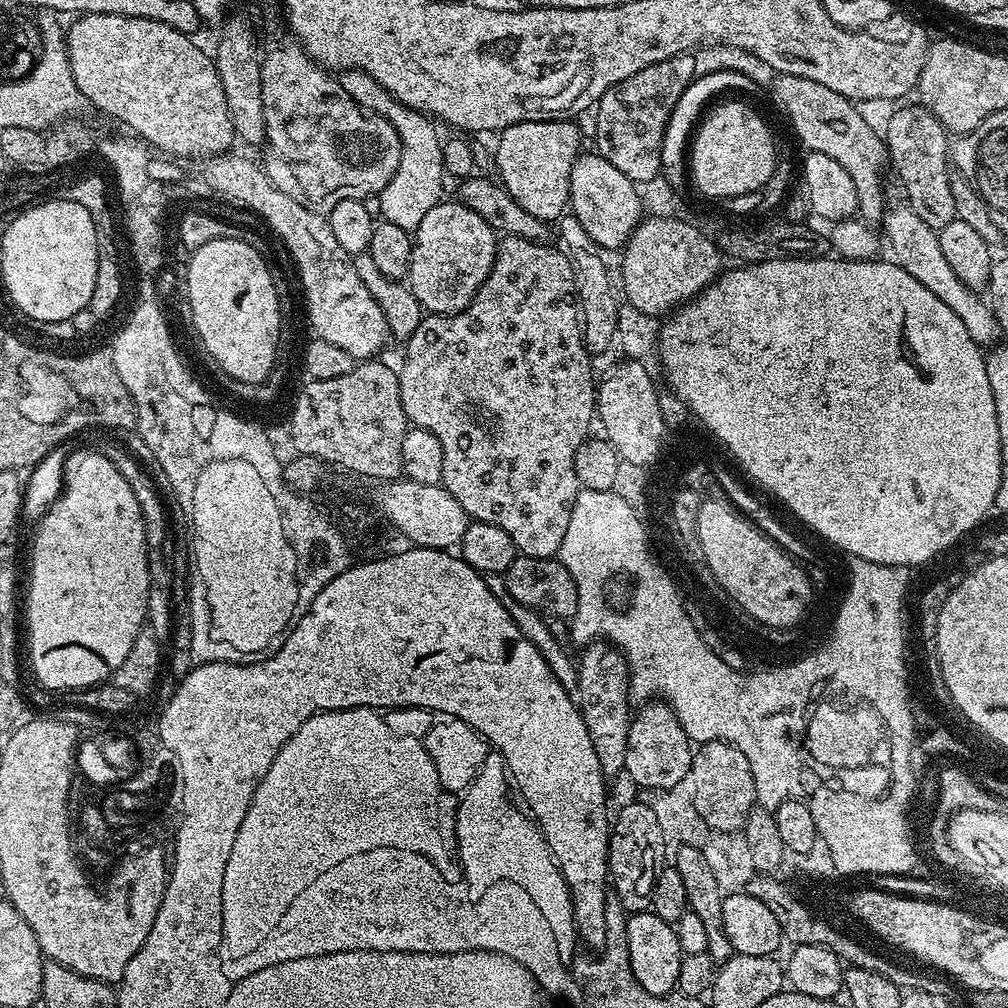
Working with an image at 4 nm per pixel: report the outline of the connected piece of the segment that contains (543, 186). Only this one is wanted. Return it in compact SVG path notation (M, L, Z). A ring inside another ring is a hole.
M571 119L531 120L505 128L496 144L496 172L510 198L527 213L556 222L569 207L570 170L582 151L580 132Z

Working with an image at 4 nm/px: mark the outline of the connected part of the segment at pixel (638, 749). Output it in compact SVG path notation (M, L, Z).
M648 702L641 708L644 709L631 717L623 771L640 790L674 787L688 776L692 765L693 741L688 739L686 730L682 730L682 722L678 722L674 710L666 702Z

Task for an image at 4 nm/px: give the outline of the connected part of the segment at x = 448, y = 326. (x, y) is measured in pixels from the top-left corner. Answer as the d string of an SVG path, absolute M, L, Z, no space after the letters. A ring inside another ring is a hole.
M505 235L505 236L504 236L504 237L503 237L503 239L501 239L501 240L500 240L500 241L499 241L499 243L497 243L497 246L496 246L496 261L495 261L495 262L494 262L494 264L493 264L493 266L492 266L492 269L491 269L491 270L490 270L490 274L489 274L489 275L488 275L488 277L487 277L487 278L486 278L486 282L482 282L482 286L481 286L481 287L480 287L480 289L479 289L479 290L478 290L478 294L474 294L474 298L473 298L473 299L472 299L472 301L471 301L471 302L470 302L470 306L466 306L466 307L465 307L465 308L464 308L464 309L463 309L463 310L461 310L461 311L460 311L460 312L454 312L454 313L452 313L452 315L450 315L450 316L437 316L437 315L435 315L435 314L428 314L428 315L425 315L425 316L424 316L424 317L423 317L423 319L421 319L421 322L420 322L420 325L419 325L419 326L418 326L418 330L414 330L414 334L413 334L413 335L412 335L412 336L411 336L411 337L410 337L410 339L408 339L408 341L406 341L406 343L405 343L405 344L404 344L404 345L403 345L403 348L404 348L404 365L402 365L402 366L401 366L401 365L399 365L399 368L398 368L398 375L399 375L399 378L400 378L400 393L401 393L401 394L402 394L402 410L403 410L403 411L404 411L404 413L405 413L405 414L406 414L406 418L407 418L407 419L408 419L408 423L409 423L409 425L411 425L411 427L414 427L414 428L421 428L421 429L422 429L422 430L430 430L430 434L434 434L434 438L438 438L438 442L442 442L442 483L443 483L443 485L444 485L444 488L445 488L445 489L446 489L446 490L447 490L447 492L449 492L449 493L450 493L450 494L454 494L454 498L458 498L458 506L462 506L462 510L466 510L466 514L467 514L467 515L468 515L468 516L469 516L469 518L471 518L471 519L472 519L472 520L473 520L473 521L477 521L477 520L481 520L481 521L482 521L482 522L486 522L486 523L487 523L487 524L497 524L497 525L498 525L498 526L499 526L499 528L501 528L501 529L502 529L502 530L506 530L506 534L510 534L510 538L511 538L511 539L512 539L512 541L513 541L513 542L514 542L514 546L515 546L515 547L516 547L516 551L517 551L517 553L520 553L520 554L523 554L523 555L526 555L526 556L550 556L550 557L555 557L555 556L556 556L556 555L557 555L557 553L559 553L559 551L560 551L560 547L561 547L561 546L562 546L562 538L563 538L563 537L564 537L564 535L565 535L565 534L566 534L566 526L570 526L570 510L571 510L571 509L572 509L572 507L573 507L573 506L574 506L574 502L575 502L575 501L576 501L576 496L577 496L577 495L578 495L578 493L580 493L580 489L581 489L581 486L580 486L580 483L579 483L579 482L578 482L578 478L577 478L577 477L576 477L576 475L575 475L575 474L574 474L574 454L575 454L575 453L576 453L576 451L577 451L577 450L578 450L578 446L582 446L582 442L583 442L583 441L584 441L584 440L586 440L586 439L589 439L589 436L590 436L590 432L588 432L588 427L590 427L590 426L591 426L591 424L592 424L592 420L593 420L593 424L594 424L594 417L595 417L595 416L596 416L596 389L597 389L597 387L598 387L598 384L597 384L597 381L596 381L596 380L595 380L595 379L594 379L594 380L593 380L593 381L592 381L592 376L594 376L594 369L593 369L593 366L592 366L592 359L591 359L591 357L590 357L590 356L589 356L589 354L588 354L588 352L587 352L587 350L586 350L586 348L585 348L585 345L584 345L584 338L583 338L583 335L582 335L582 317L581 317L581 309L580 309L580 308L579 308L579 307L578 307L578 297L577 297L577 286L576 286L576 284L575 284L575 278L574 278L574 277L573 277L573 276L572 276L572 270L571 270L571 268L570 268L570 262L568 262L568 261L567 261L567 258L566 258L566 257L564 257L564 256L563 256L563 255L562 255L562 253L560 253L560 251L559 251L559 249L558 249L558 248L557 248L557 247L556 247L556 246L553 246L553 245L552 245L552 244L551 244L551 243L549 243L549 244L539 244L539 242L537 242L537 241L528 241L528 240L527 240L527 239L526 239L526 238L522 238L522 237L518 237L518 236L512 236L512 235Z

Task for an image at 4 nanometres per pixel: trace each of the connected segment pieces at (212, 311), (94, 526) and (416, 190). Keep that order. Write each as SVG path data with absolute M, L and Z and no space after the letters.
M222 238L218 242L206 242L194 254L194 258L186 263L188 269L188 308L192 311L192 324L196 327L196 332L200 335L200 340L204 343L206 351L212 355L212 360L217 369L237 380L260 380L264 377L264 372L268 372L268 364L272 364L272 348L276 348L276 296L272 296L272 291L278 287L277 281L272 280L272 272L268 269L268 264L264 261L264 256L252 244L247 244L247 239Z
M73 443L66 453L65 462L68 466L70 466L70 475L66 480L66 491L63 493L63 495L60 496L59 500L53 504L51 511L42 514L42 516L36 521L32 522L28 528L28 549L26 549L25 552L23 549L22 552L22 580L24 584L25 582L28 583L28 648L30 651L32 651L32 664L34 667L36 667L37 674L40 675L46 683L61 684L62 687L68 688L71 686L71 684L78 684L77 686L88 686L93 682L99 681L100 679L106 682L113 679L113 673L118 671L122 664L126 662L127 655L130 654L131 646L134 645L134 640L137 638L139 630L141 627L143 627L144 622L147 618L148 592L153 588L154 579L152 579L151 574L148 573L148 554L150 554L150 547L147 540L146 530L143 526L142 511L139 509L139 506L133 503L131 490L125 487L125 482L122 474L116 472L114 464L109 463L107 457L102 454L101 449L99 447L95 448L95 446L92 444Z
M345 68L339 73L338 79L342 90L346 90L346 94L350 94L350 98L354 98L357 106L373 116L386 118L394 126L394 130L398 130L398 138L402 142L402 158L398 162L398 170L394 170L394 178L390 178L390 182L386 182L386 186L379 193L381 217L386 222L394 222L394 226L402 226L402 230L415 233L416 228L422 226L422 218L426 218L428 211L435 204L441 203L443 197L440 195L444 192L446 173L442 162L442 135L440 136L439 130L435 128L437 125L425 113L398 102L398 98L394 98L394 94L390 94L390 90L386 90L386 86L382 86L382 82L370 78L370 74L357 68Z

